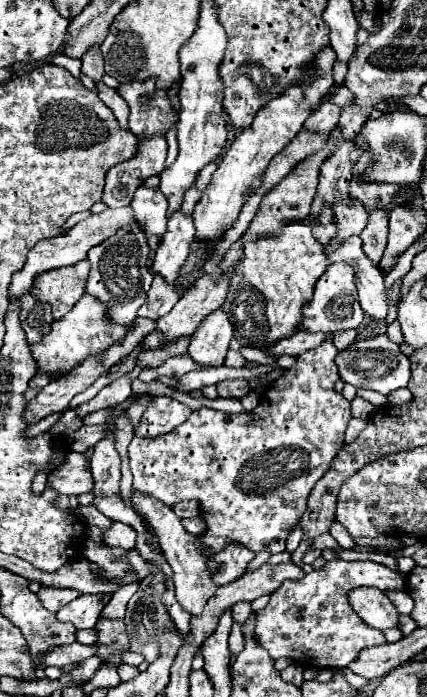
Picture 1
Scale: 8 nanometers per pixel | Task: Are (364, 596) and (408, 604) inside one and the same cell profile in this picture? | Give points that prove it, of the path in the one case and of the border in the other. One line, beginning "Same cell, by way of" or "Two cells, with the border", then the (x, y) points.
Two cells, with the border (384, 591), (388, 599), (390, 599), (390, 601), (396, 606), (396, 609), (400, 614)

